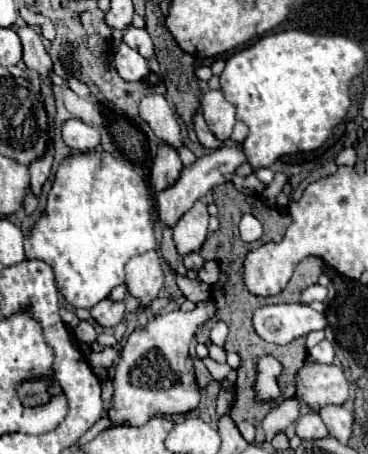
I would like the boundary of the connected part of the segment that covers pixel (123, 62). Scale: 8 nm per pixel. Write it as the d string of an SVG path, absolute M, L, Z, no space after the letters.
M120 43L114 57L114 65L124 81L140 81L150 71L148 61L138 51L130 49L126 43Z

